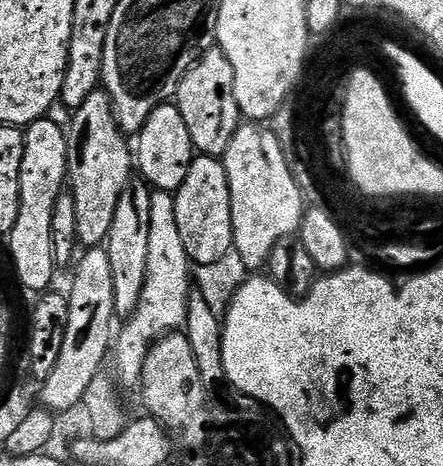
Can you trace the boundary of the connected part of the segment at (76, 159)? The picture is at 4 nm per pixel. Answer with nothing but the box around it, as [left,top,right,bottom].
[66,88,134,248]

